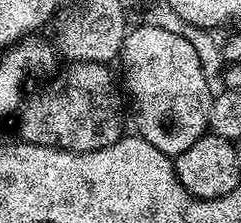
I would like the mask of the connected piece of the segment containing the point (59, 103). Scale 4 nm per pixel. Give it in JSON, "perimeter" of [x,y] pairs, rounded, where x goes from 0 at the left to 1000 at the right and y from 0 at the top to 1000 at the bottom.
{"perimeter":[[[324,274],[278,291],[282,345],[237,386],[220,413],[166,413],[154,430],[120,426],[79,489],[87,632],[124,646],[187,646],[212,664],[266,664],[278,682],[386,682],[423,673],[498,614],[519,605],[515,574],[515,448],[477,395],[490,359],[465,345],[465,323],[444,283],[398,274]]]}

